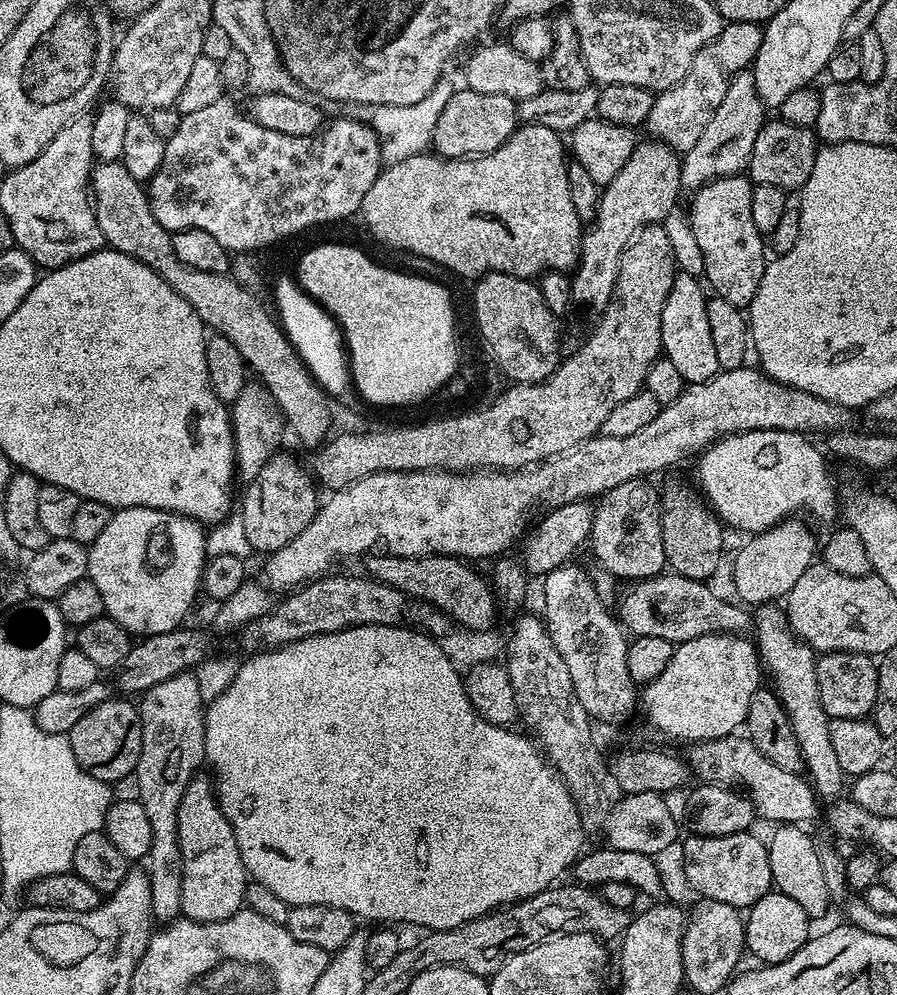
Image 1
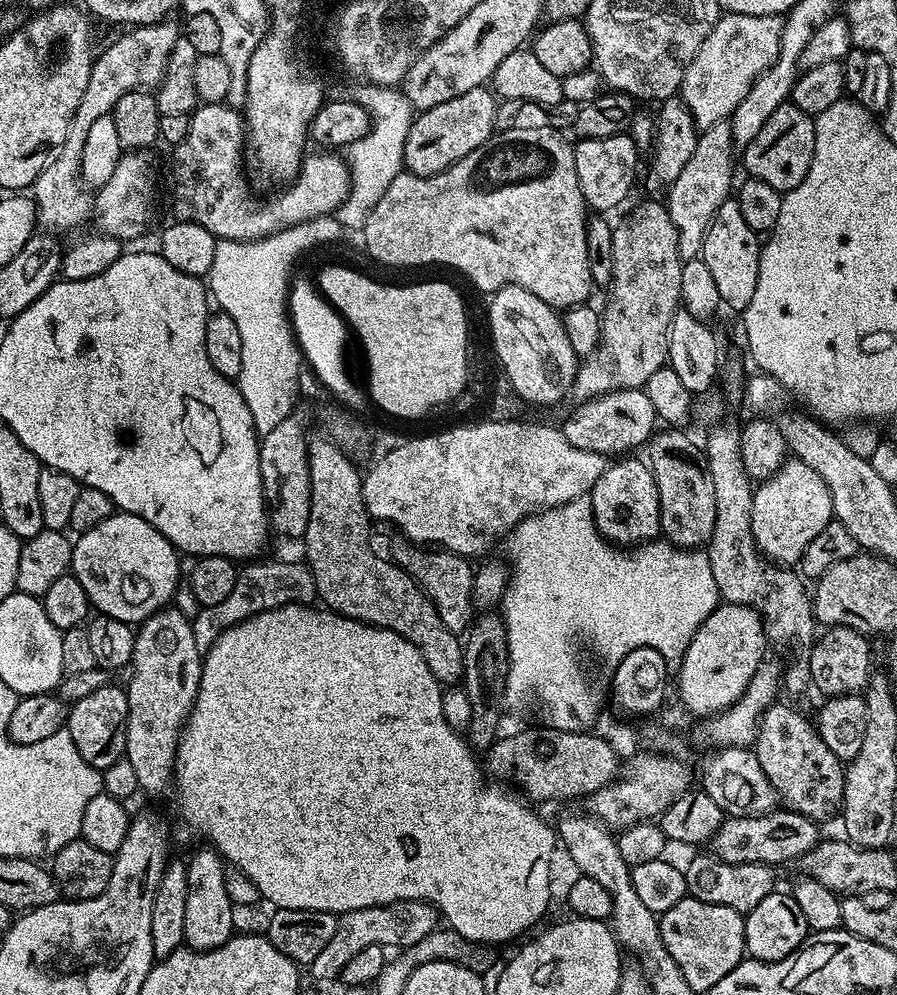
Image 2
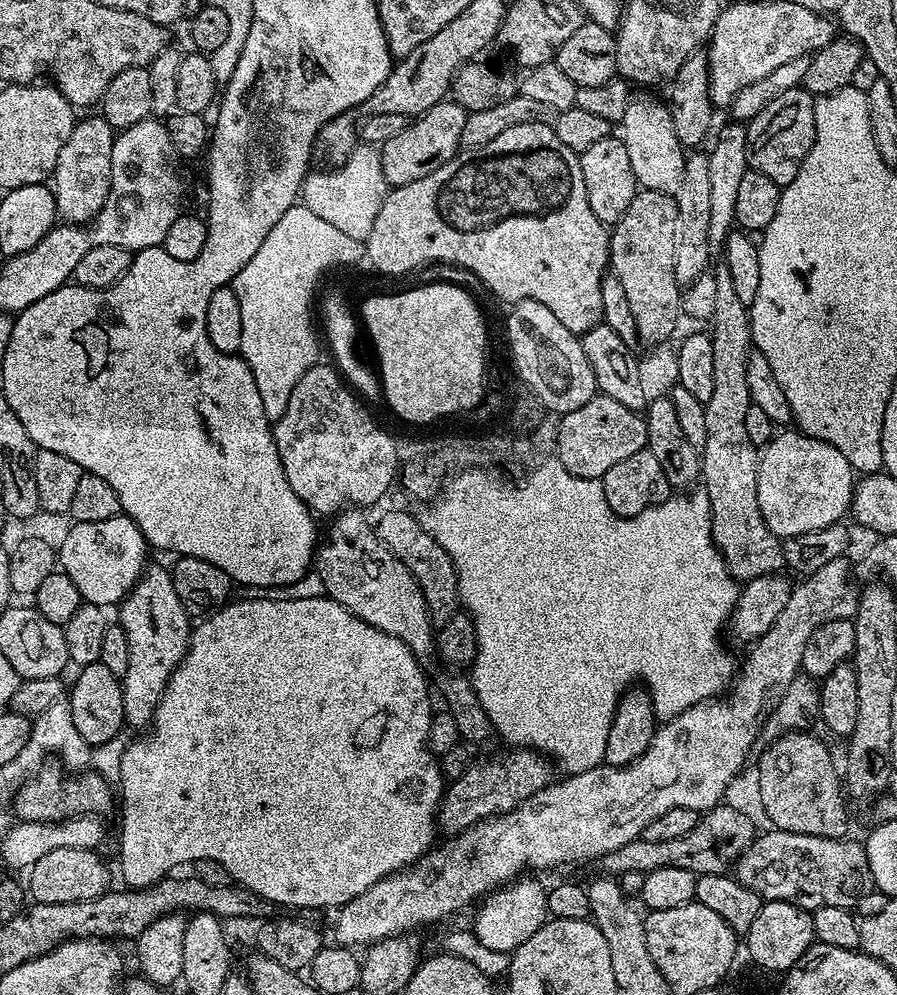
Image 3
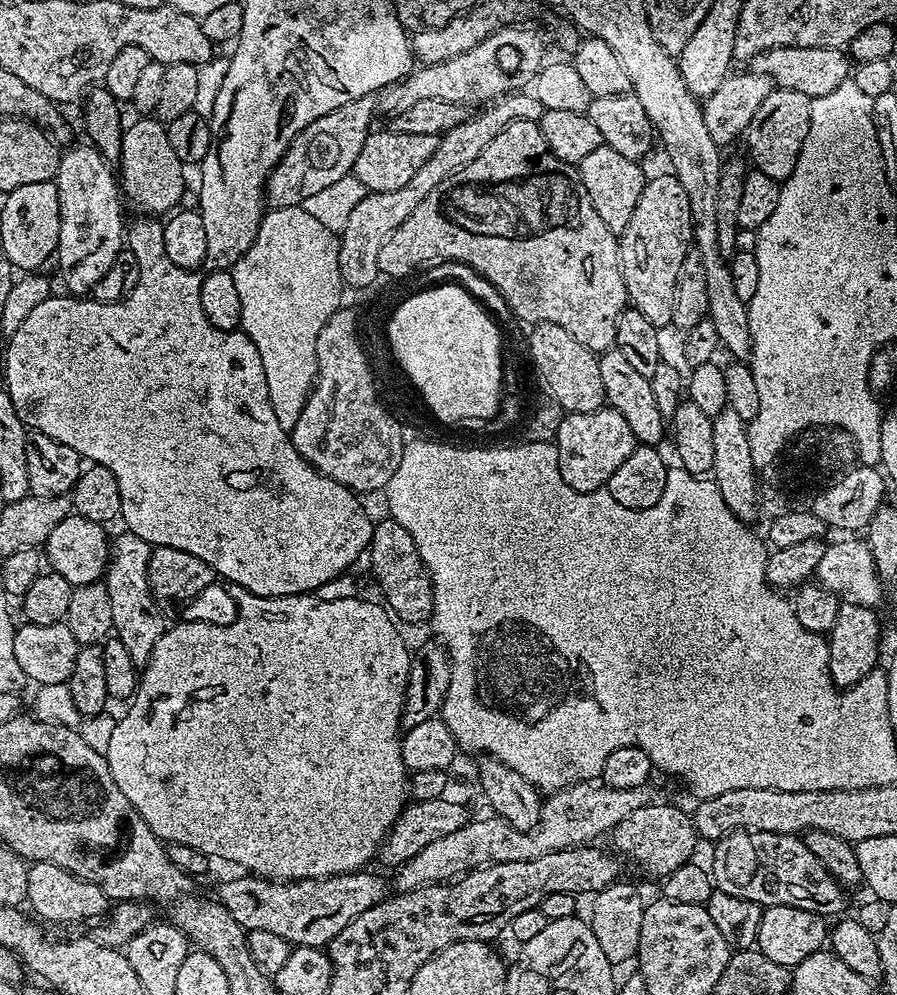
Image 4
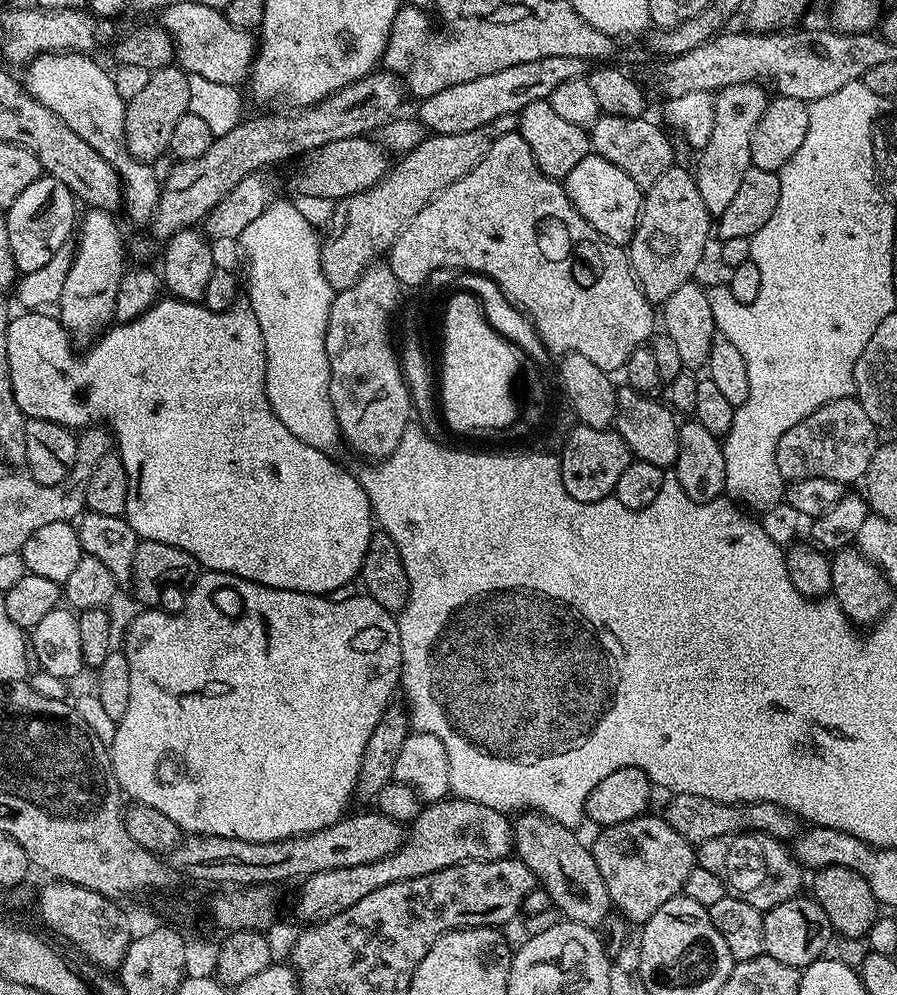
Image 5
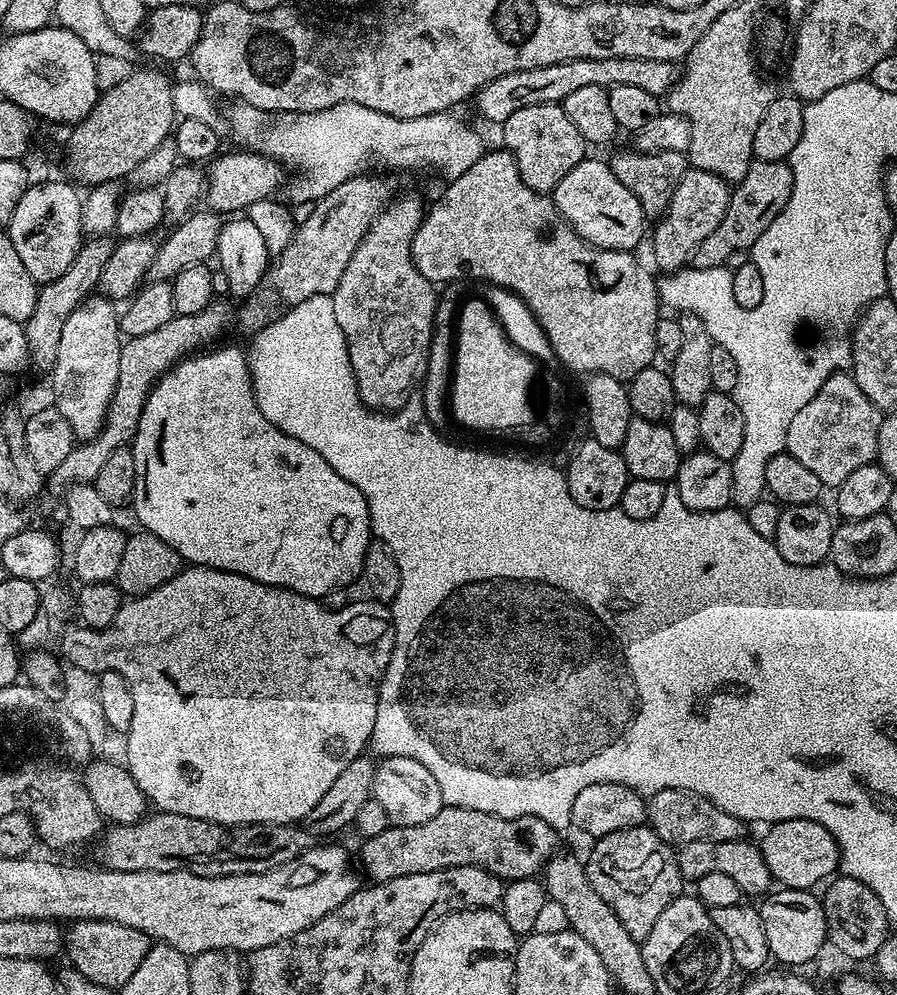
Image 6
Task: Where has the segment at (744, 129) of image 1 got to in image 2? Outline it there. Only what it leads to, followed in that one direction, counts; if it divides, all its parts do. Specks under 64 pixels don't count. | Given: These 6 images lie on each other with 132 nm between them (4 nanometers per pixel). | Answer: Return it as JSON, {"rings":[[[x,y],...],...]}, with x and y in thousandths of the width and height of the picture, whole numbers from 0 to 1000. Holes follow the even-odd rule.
{"rings":[[[812,121],[800,123],[796,127],[784,130],[776,138],[774,155],[769,155],[769,163],[760,167],[760,175],[744,190],[742,204],[747,223],[756,231],[756,255],[759,262],[775,261],[785,252],[787,231],[800,215],[800,207],[809,203],[818,193],[816,175],[816,126]]]}

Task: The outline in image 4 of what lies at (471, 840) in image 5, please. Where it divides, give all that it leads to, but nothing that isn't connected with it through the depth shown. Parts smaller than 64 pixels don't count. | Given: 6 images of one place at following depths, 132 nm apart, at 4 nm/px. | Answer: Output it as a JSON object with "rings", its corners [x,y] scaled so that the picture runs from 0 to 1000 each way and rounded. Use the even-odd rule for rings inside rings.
{"rings":[[[415,874],[360,880],[353,884],[315,886],[297,884],[292,880],[268,878],[264,884],[254,884],[246,890],[243,904],[247,911],[252,911],[252,915],[256,915],[261,927],[265,927],[265,931],[270,931],[275,938],[283,935],[301,935],[301,939],[310,939],[310,943],[319,943],[319,947],[323,950],[361,953],[377,939],[381,939],[381,935],[386,935],[386,931],[390,931],[390,927],[395,927],[399,919],[408,919],[412,911],[426,907],[428,902],[434,899],[435,892],[428,889],[427,882],[410,875]]]}

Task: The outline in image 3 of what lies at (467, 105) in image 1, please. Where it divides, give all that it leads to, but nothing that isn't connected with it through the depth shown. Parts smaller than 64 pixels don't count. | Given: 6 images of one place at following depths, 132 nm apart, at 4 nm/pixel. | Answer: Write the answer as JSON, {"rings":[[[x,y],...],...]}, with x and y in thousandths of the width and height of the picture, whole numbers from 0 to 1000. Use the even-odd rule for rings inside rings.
{"rings":[[[503,98],[492,101],[473,116],[463,118],[452,127],[448,135],[435,139],[423,150],[430,185],[440,187],[466,183],[466,179],[484,175],[488,167],[497,167],[497,163],[502,163],[514,152],[513,140],[521,118],[517,109]]]}

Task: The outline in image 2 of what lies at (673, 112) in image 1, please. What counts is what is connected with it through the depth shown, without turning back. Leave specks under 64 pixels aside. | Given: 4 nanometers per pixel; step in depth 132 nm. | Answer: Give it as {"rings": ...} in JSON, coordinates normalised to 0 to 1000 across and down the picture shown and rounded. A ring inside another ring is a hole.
{"rings":[[[817,12],[804,15],[783,42],[778,54],[774,54],[769,66],[765,66],[765,74],[758,83],[757,99],[769,111],[777,130],[790,129],[815,118],[827,98],[832,98],[838,83],[867,58],[873,29],[874,16]]]}

